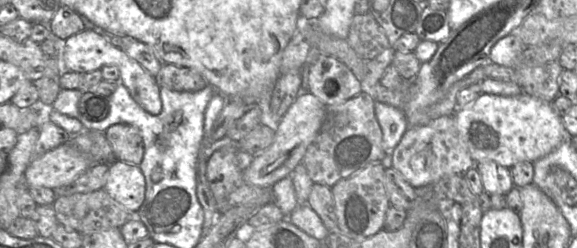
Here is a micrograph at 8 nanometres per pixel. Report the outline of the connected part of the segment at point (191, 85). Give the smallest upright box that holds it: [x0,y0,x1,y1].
[155,63,208,92]

